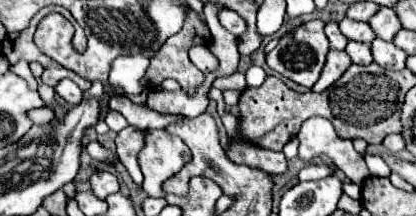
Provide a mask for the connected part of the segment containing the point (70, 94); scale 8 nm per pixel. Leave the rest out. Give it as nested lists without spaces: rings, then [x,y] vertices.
[[[61,80],[61,82],[55,86],[55,94],[57,94],[59,98],[63,98],[67,104],[79,104],[81,98],[83,98],[81,88],[79,88],[75,82],[71,82],[71,80]]]

